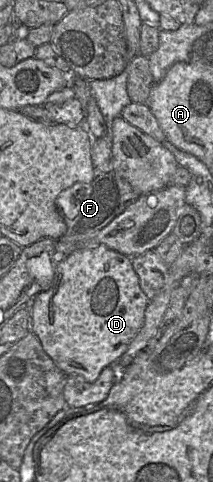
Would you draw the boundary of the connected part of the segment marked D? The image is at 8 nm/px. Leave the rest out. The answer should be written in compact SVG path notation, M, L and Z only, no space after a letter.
M100 244L69 254L56 266L51 284L30 302L31 332L40 340L43 350L66 375L81 375L94 382L101 371L119 362L129 344L143 327L149 300L140 287L132 258Z

